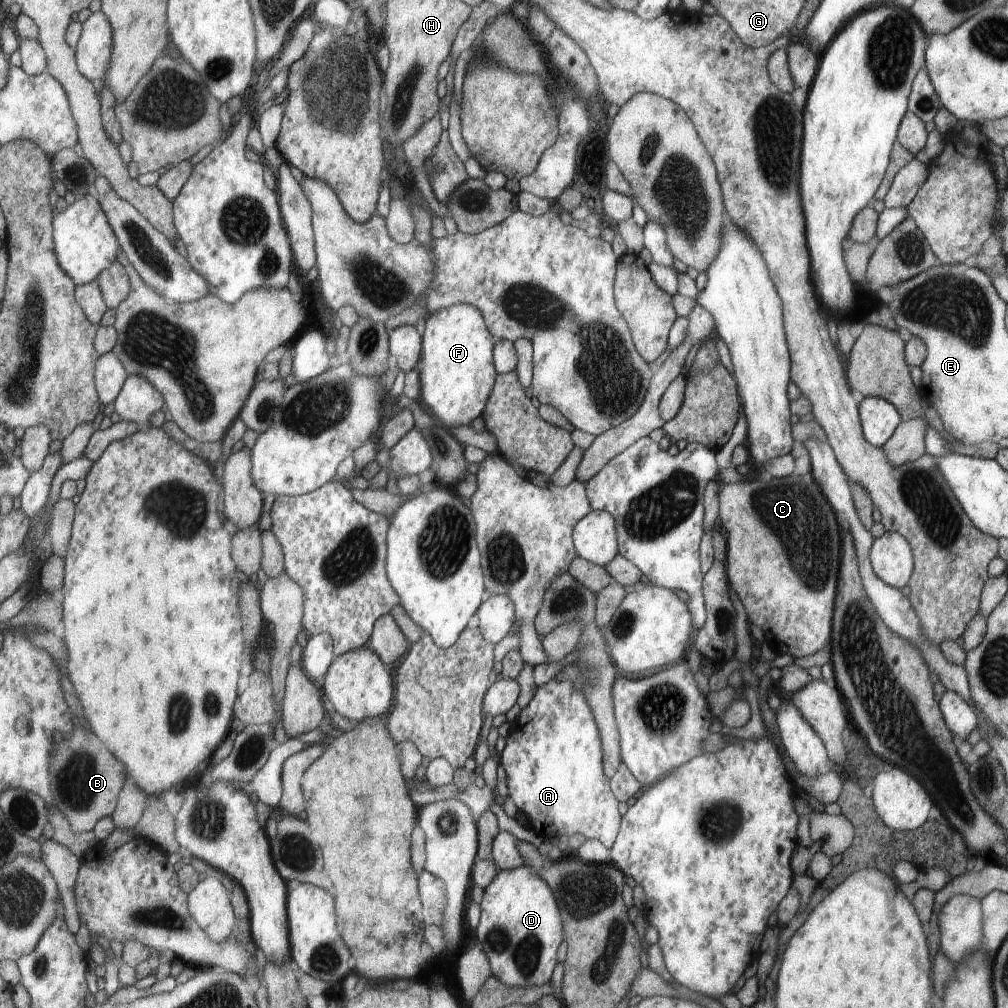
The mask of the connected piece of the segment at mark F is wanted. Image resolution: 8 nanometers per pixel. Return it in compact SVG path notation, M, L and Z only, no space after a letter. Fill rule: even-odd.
M457 303L444 309L428 313L425 318L423 336L417 334L413 325L401 325L393 329L390 335L389 350L393 355L392 363L397 370L405 373L417 368L419 373L420 398L419 402L426 404L435 416L435 420L441 426L450 430L459 425L470 425L471 421L480 416L483 406L487 404L487 396L490 396L491 386L495 384L497 372L492 358L496 339L485 324L485 318L481 311L470 304Z

